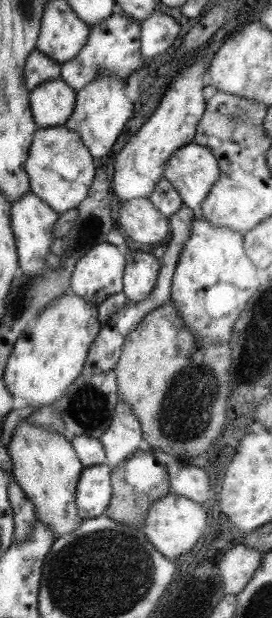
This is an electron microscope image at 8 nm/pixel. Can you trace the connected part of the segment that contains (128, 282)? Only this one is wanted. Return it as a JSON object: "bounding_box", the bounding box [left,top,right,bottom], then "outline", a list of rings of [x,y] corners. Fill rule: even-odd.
{"bounding_box":[122,252,160,301],"outline":[[[131,252],[124,256],[122,290],[125,301],[141,301],[154,290],[160,260],[148,252]]]}

